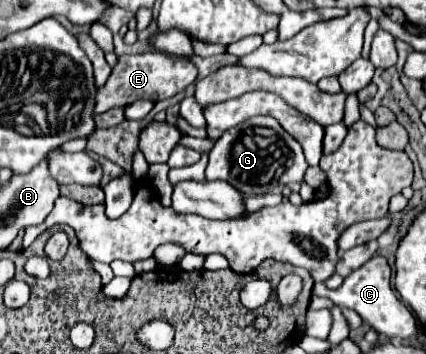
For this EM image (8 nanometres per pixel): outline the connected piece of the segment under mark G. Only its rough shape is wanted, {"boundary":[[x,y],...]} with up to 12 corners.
{"boundary":[[253,116],[211,148],[207,180],[243,194],[301,182],[301,146]]}

